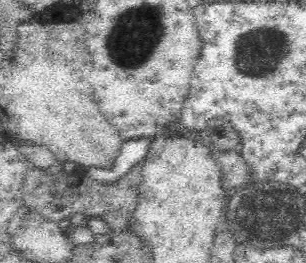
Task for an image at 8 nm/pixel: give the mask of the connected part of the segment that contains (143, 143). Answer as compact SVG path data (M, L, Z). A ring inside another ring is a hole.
M135 138L131 141L123 142L119 146L118 154L113 158L112 164L108 168L91 167L87 173L97 181L117 181L121 175L125 175L139 159L144 159L147 151L151 149L151 143L155 138Z

